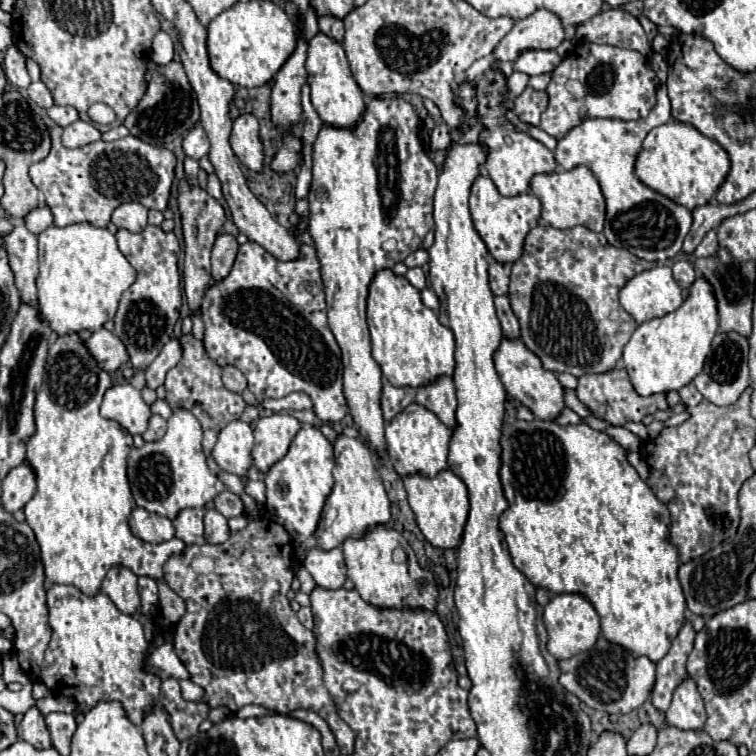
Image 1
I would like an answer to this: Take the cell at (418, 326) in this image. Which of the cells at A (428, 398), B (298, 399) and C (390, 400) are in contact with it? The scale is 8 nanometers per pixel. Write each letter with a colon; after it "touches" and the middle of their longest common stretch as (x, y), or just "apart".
A: touches (433, 379)
B: apart
C: touches (398, 385)

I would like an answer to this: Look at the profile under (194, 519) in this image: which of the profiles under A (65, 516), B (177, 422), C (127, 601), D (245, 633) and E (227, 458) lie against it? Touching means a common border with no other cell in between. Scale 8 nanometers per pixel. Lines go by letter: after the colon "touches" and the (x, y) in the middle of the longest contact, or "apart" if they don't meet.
A: touches (180, 540)
B: touches (187, 508)
C: apart
D: touches (195, 544)
E: apart

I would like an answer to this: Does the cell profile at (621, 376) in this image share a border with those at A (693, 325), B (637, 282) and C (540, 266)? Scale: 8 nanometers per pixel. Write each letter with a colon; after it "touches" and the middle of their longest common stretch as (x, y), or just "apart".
A: touches (633, 385)
B: apart
C: touches (598, 372)

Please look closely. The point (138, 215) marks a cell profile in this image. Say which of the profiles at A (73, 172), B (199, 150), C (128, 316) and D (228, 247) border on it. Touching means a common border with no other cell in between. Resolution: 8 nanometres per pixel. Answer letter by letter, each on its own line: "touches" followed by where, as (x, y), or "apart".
A: touches (128, 202)
B: apart
C: touches (131, 230)
D: apart

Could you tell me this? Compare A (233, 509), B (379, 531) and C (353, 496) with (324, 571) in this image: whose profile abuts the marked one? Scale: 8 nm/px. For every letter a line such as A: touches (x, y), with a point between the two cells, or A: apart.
A: apart
B: touches (344, 561)
C: touches (324, 548)

